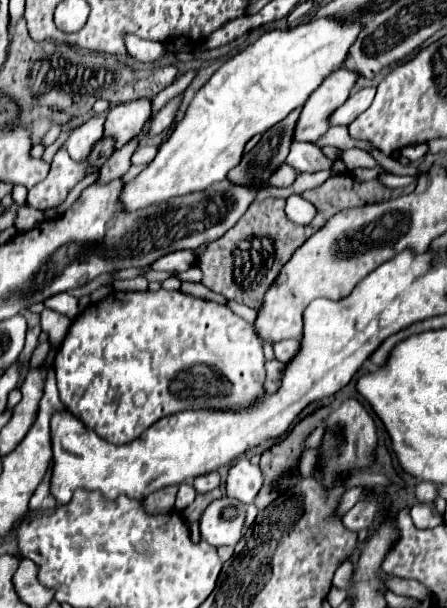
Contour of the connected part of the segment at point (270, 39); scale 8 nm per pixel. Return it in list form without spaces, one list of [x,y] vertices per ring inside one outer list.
[[[332,18],[314,20],[308,24],[300,24],[292,30],[272,30],[260,36],[250,48],[236,54],[228,62],[224,62],[212,78],[196,92],[192,98],[188,110],[184,112],[184,118],[170,130],[168,138],[160,144],[156,158],[130,182],[124,182],[120,202],[124,212],[144,210],[148,206],[160,206],[166,204],[170,198],[202,192],[208,186],[222,182],[226,174],[240,162],[246,142],[256,136],[264,134],[268,128],[278,124],[294,106],[302,106],[306,98],[322,84],[322,80],[340,68],[340,62],[344,62],[350,44],[358,36],[360,24],[346,24]]]

